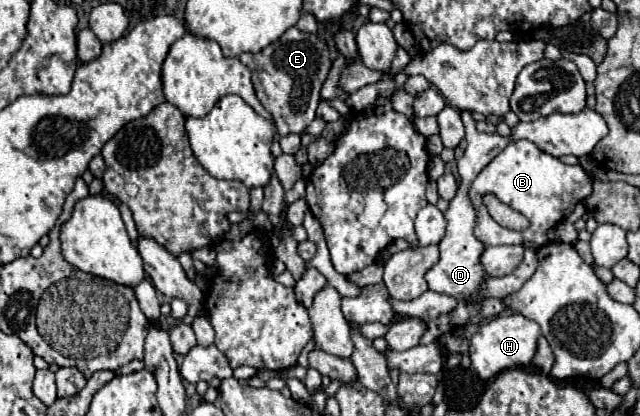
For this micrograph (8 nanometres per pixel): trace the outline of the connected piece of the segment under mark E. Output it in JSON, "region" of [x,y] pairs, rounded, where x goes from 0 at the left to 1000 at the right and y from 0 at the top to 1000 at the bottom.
{"region":[[[463,65],[450,70],[434,99],[406,127],[378,127],[375,147],[394,171],[394,204],[403,243],[428,276],[434,320],[472,320],[491,286],[500,248],[500,214],[516,175],[513,108],[491,79],[472,79]]]}

